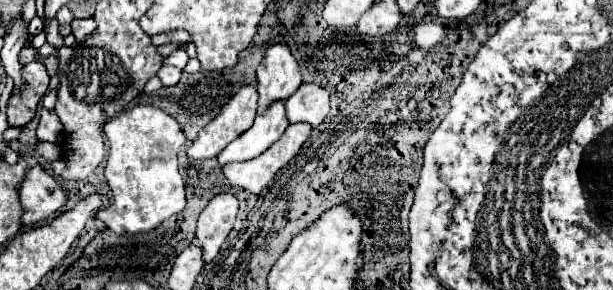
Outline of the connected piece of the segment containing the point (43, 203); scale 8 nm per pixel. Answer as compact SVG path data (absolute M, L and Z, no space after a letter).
M40 165L26 171L18 185L22 203L22 225L34 225L54 215L66 203L66 191Z

